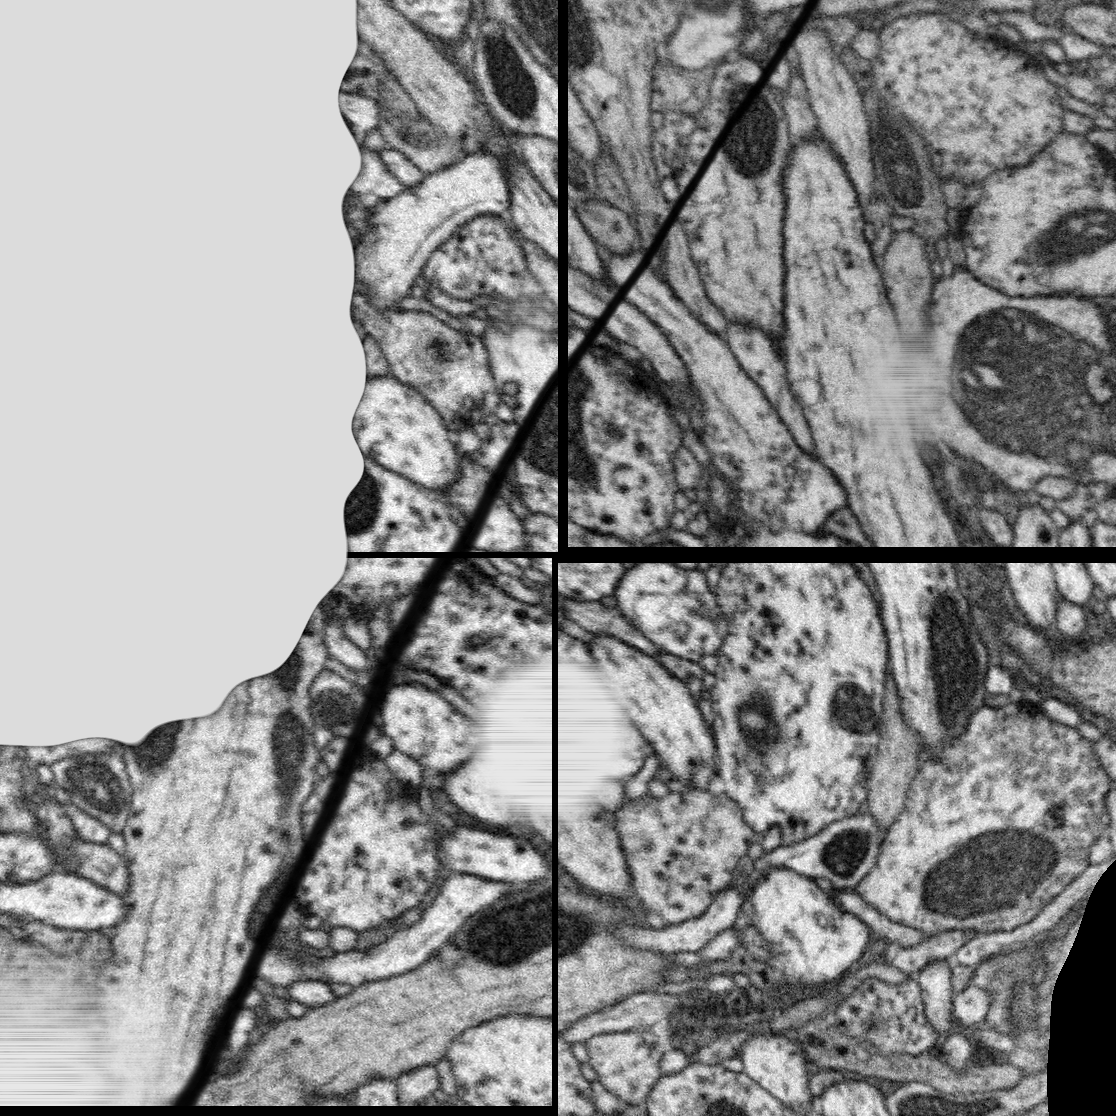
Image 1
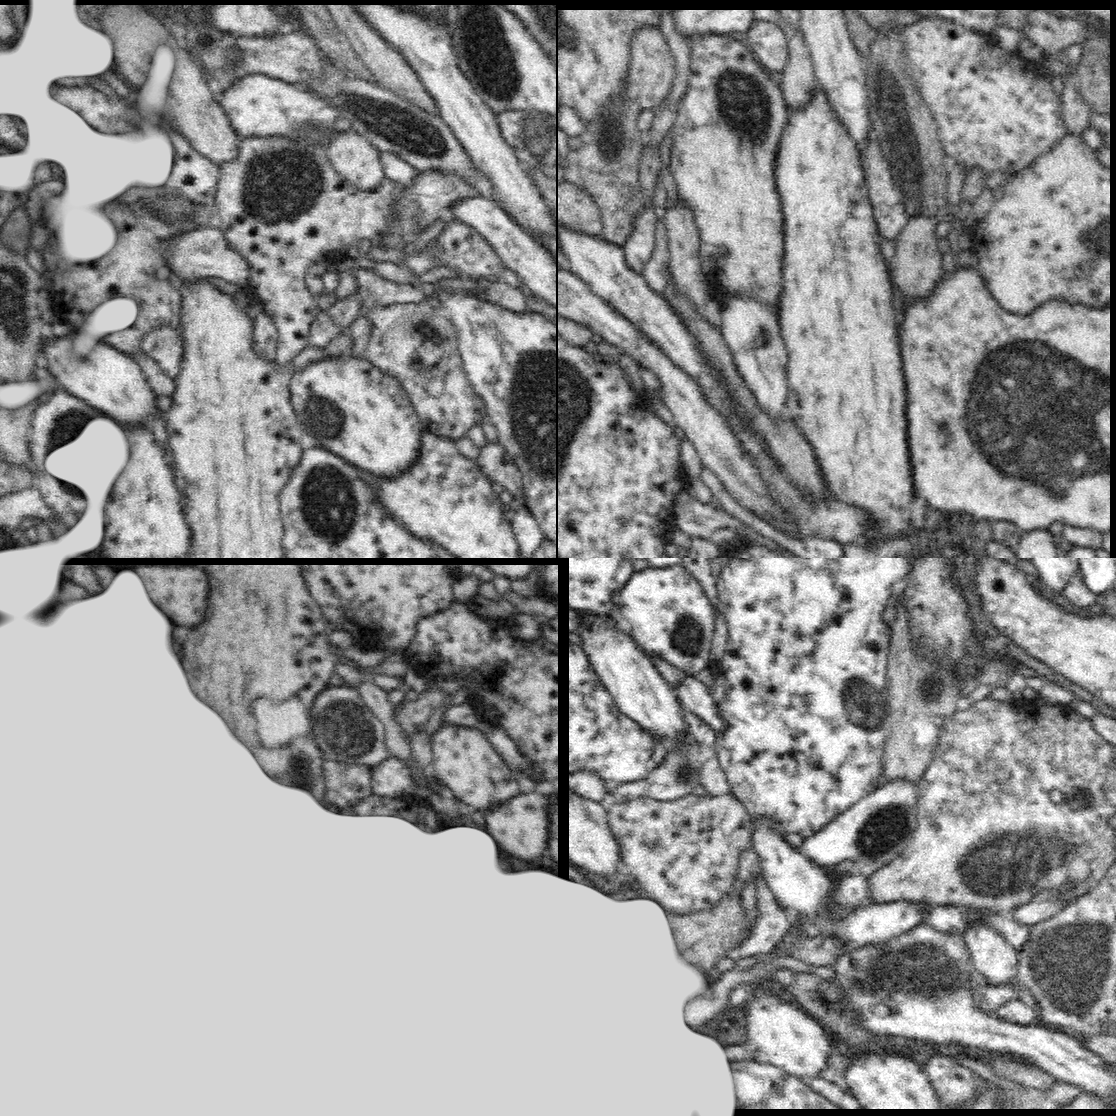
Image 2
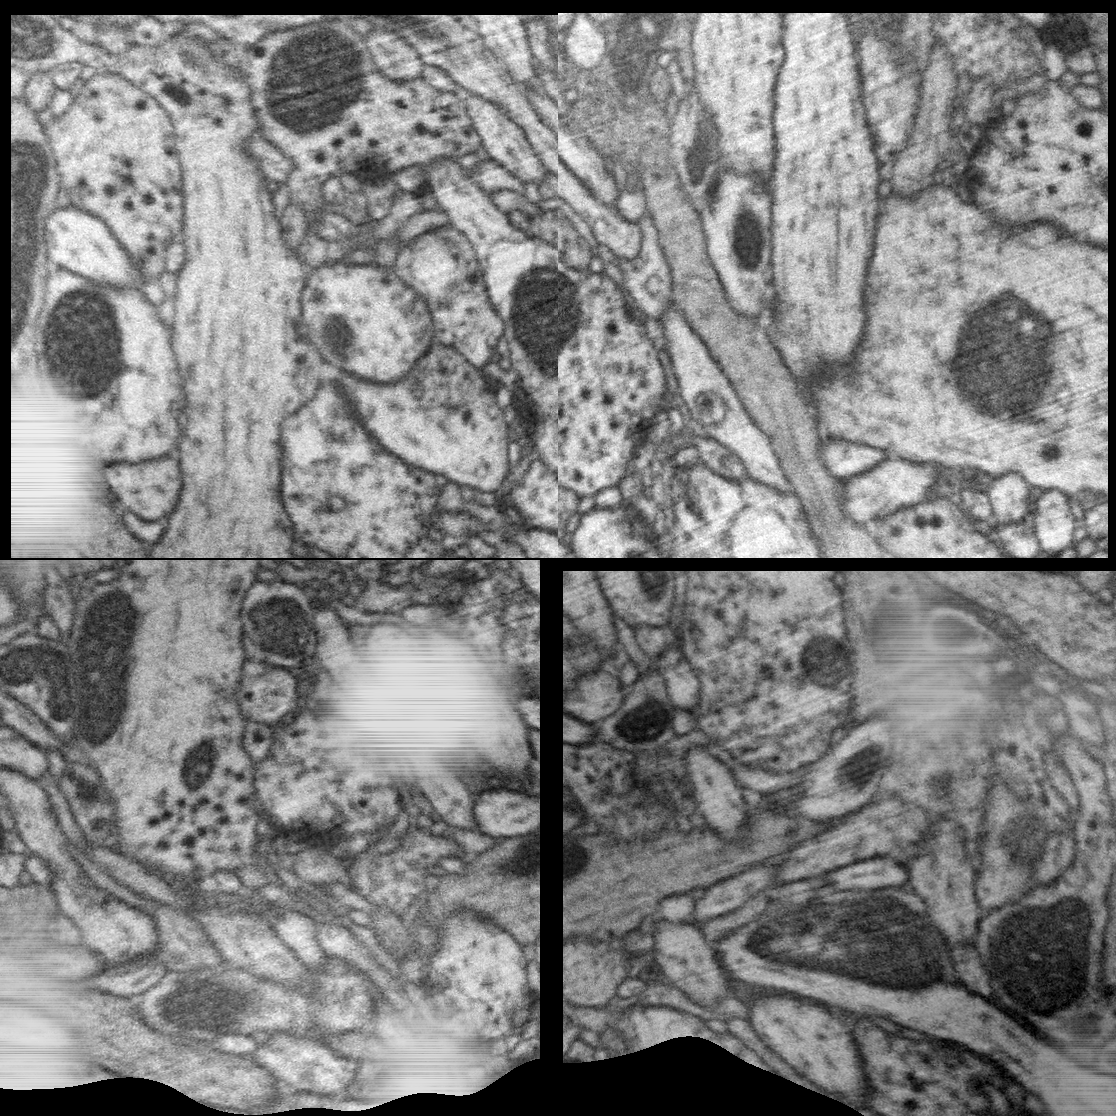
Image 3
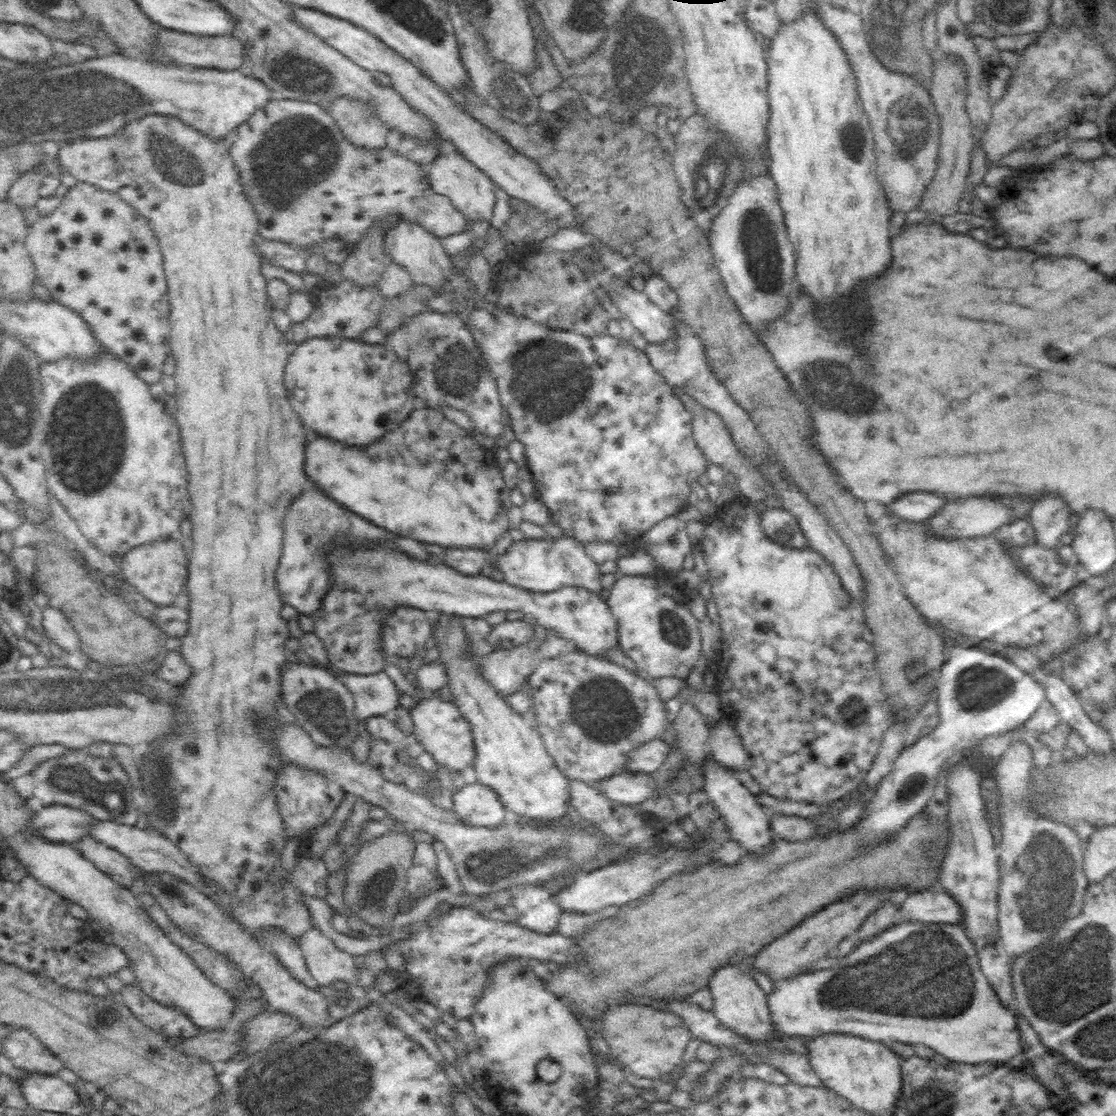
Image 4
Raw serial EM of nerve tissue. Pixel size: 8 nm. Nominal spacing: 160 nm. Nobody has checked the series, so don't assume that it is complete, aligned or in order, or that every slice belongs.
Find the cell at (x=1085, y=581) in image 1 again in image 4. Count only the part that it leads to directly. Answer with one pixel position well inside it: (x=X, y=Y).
(x=1096, y=543)

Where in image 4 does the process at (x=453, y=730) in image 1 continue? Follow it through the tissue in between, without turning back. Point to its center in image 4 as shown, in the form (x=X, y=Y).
(x=438, y=723)

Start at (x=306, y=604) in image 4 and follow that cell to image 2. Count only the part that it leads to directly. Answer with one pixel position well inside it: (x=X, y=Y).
(x=370, y=572)

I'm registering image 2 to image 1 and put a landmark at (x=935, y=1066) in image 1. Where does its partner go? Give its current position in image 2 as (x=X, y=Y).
(x=992, y=1049)

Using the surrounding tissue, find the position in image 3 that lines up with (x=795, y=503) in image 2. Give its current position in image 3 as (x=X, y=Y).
(x=757, y=432)

